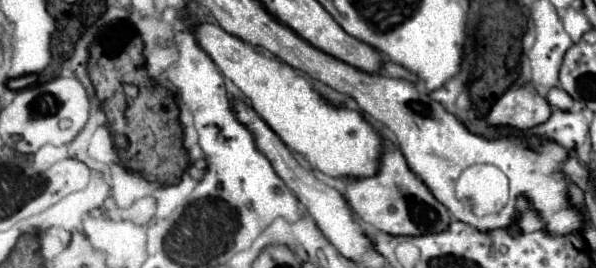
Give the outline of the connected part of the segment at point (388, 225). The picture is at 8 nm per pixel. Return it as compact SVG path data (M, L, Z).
M385 139L381 167L375 177L345 181L345 197L353 213L369 227L387 235L419 237L445 231L451 225L451 213L431 195L427 185L407 167L401 151Z

